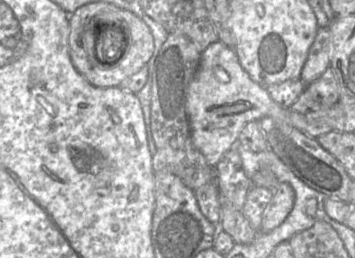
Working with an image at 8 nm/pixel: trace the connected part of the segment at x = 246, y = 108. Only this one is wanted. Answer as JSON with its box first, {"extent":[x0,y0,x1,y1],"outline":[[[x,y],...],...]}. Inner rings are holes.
{"extent":[186,41,332,166],"outline":[[[220,41],[202,51],[198,69],[189,85],[186,110],[193,144],[212,166],[237,145],[239,134],[247,123],[262,117],[281,120],[313,138],[332,130],[326,122],[274,101],[266,87],[254,81],[242,67],[235,51]]]}

